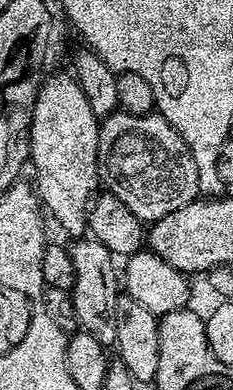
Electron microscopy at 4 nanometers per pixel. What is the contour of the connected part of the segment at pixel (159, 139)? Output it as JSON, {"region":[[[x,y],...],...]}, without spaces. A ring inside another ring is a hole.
{"region":[[[118,111],[100,122],[97,175],[100,184],[114,193],[143,223],[152,223],[198,200],[201,177],[195,159],[175,127],[156,112],[131,115]]]}

